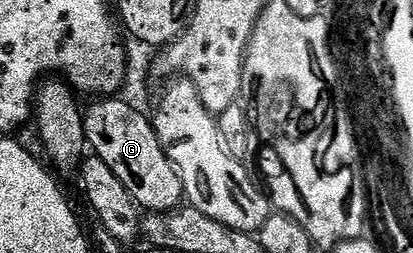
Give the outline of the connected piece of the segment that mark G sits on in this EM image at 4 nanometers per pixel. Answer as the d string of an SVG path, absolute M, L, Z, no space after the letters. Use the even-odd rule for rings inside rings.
M97 98L92 101L90 108L84 109L85 139L92 155L98 156L111 170L115 170L115 178L127 186L131 198L145 212L167 212L182 203L185 191L181 185L179 174L175 166L167 158L163 146L159 142L156 130L153 129L152 119L148 115L134 111L133 107L127 106L120 98Z

